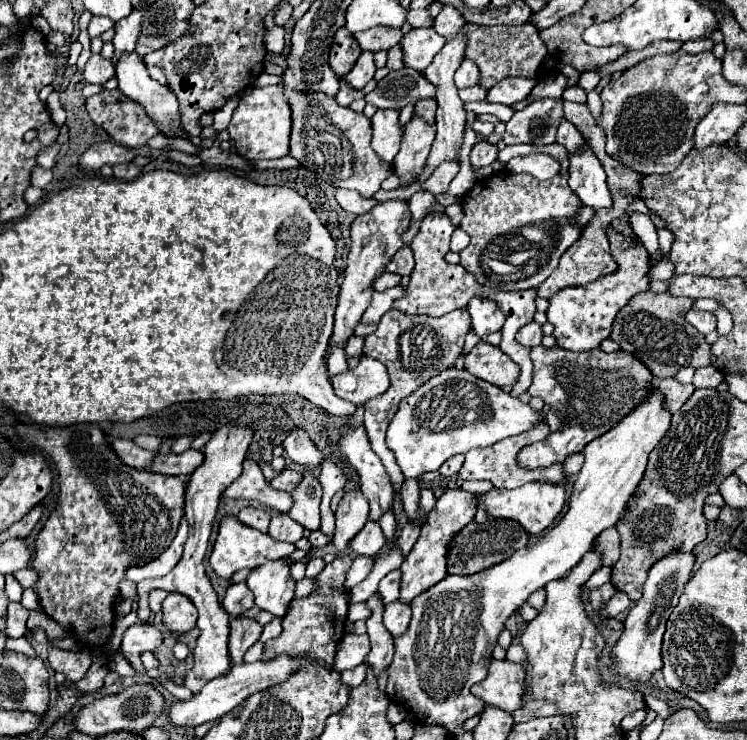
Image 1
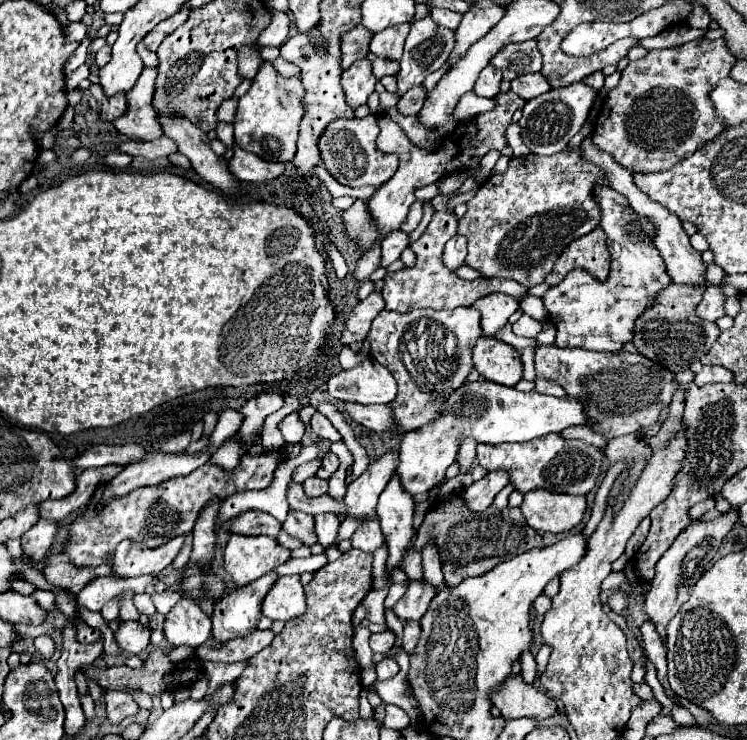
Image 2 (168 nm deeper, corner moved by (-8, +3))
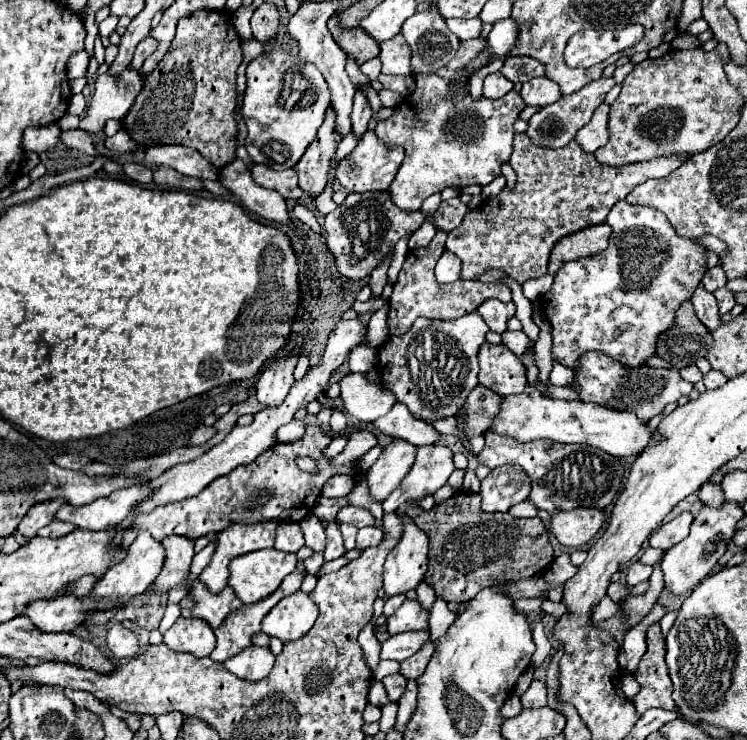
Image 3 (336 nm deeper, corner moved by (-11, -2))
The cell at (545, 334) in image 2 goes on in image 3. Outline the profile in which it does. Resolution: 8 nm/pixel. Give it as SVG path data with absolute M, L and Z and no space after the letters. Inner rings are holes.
M552 360L552 371L549 376L549 382L556 386L572 386L574 384L574 373L572 370L562 366L560 363Z

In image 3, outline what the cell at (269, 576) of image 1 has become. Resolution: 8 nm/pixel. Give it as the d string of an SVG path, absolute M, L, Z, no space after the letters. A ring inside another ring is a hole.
M304 592L280 600L262 620L262 632L276 636L282 642L298 640L310 632L318 618L318 606Z

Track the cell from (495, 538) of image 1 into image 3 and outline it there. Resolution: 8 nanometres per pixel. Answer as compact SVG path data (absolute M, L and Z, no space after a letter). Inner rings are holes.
M458 490L456 496L436 504L432 510L410 506L406 514L430 538L426 584L434 588L436 596L452 604L472 600L482 588L496 582L516 582L536 576L554 560L548 542L550 534L540 518L514 518L508 512L484 512L478 494Z

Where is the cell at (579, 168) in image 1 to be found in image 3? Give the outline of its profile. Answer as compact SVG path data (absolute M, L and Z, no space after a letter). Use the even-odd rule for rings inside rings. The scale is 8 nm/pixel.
M622 200L610 210L606 222L612 226L608 248L596 256L566 262L558 270L556 282L540 298L540 308L552 324L552 358L570 370L576 370L580 356L590 350L610 356L628 370L644 366L656 354L658 336L672 328L676 308L692 298L696 284L700 284L700 278L706 272L706 248L692 238L678 236L666 216L658 210Z

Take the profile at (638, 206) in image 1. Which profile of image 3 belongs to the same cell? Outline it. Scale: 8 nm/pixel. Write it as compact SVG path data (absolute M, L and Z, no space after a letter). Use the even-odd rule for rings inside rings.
M702 284L696 288L696 292L694 292L694 296L692 296L692 304L694 304L694 308L696 308L698 320L700 320L710 332L714 332L716 328L722 326L716 298L714 298L714 294L706 292Z

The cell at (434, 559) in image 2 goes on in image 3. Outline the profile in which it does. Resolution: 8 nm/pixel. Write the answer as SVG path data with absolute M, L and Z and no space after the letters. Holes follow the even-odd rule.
M436 598L434 608L430 612L430 640L438 640L454 622L454 612L448 608L448 604L442 598Z

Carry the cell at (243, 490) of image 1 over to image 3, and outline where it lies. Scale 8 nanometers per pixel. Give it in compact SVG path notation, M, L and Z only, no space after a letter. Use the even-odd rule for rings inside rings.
M344 506L340 508L338 512L338 518L336 522L348 522L348 524L354 524L356 528L364 528L364 526L374 526L374 516L364 510L364 508L358 508L358 506Z

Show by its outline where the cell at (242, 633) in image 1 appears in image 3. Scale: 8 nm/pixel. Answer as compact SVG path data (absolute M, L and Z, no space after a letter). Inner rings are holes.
M248 646L244 652L224 662L224 668L228 672L248 682L266 678L272 666L274 666L274 654L270 652L270 648L260 648L260 646Z

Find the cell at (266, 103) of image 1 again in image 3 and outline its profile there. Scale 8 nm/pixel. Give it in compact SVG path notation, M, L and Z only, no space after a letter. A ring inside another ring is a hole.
M272 46L272 50L264 52L262 56L254 58L248 64L248 88L244 94L244 106L242 106L242 118L248 126L248 138L246 138L246 150L252 156L256 164L264 164L272 170L288 170L298 164L308 144L316 138L318 128L324 122L324 114L330 106L330 92L324 76L314 64L300 62L296 54L284 52L280 46Z

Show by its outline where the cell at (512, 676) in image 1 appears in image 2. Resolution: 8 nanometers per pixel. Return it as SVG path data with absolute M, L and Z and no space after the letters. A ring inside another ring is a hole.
M521 673L509 675L497 691L491 695L491 703L501 711L505 719L513 717L537 717L547 719L557 713L557 703L533 683L525 683Z

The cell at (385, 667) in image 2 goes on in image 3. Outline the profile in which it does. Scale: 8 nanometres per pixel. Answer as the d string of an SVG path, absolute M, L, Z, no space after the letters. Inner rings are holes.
M402 674L386 676L386 678L382 680L382 684L384 684L384 688L386 688L386 694L388 694L388 700L390 700L390 702L398 702L400 696L404 694L404 690L406 690L406 680L404 680Z

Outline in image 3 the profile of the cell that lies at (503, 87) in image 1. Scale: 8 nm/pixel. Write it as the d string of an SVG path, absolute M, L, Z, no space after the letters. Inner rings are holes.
M534 78L534 80L528 80L524 86L522 86L522 98L528 106L548 106L556 100L562 98L560 94L560 88L556 82L552 82L550 78Z

